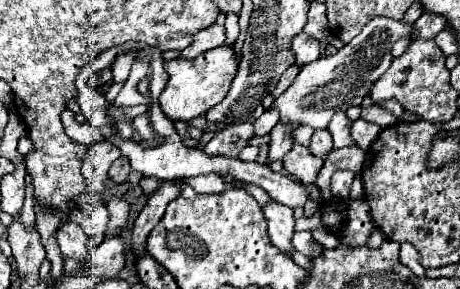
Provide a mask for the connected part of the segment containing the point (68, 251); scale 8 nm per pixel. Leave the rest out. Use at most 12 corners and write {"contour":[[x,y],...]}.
{"contour":[[73,222],[57,230],[63,258],[83,262],[91,252]]}

